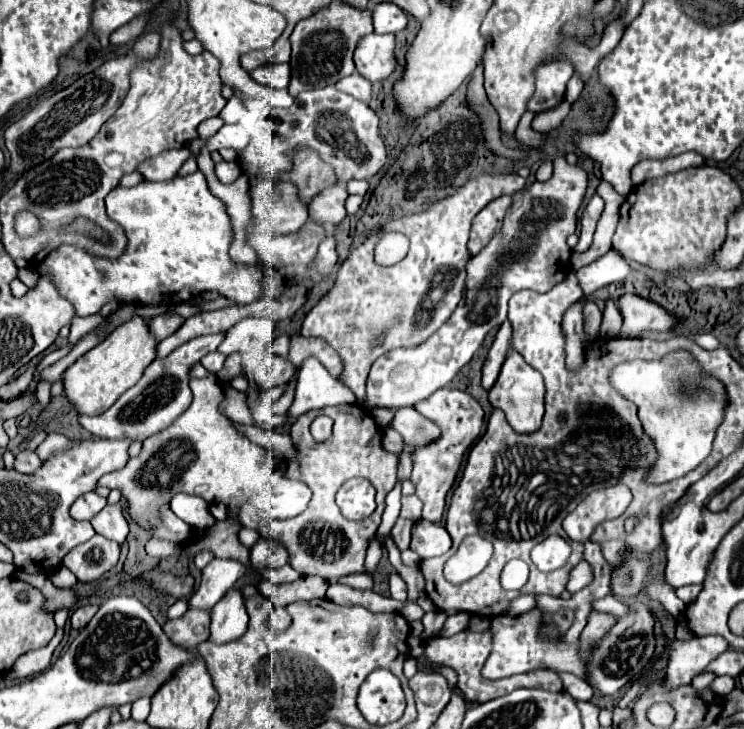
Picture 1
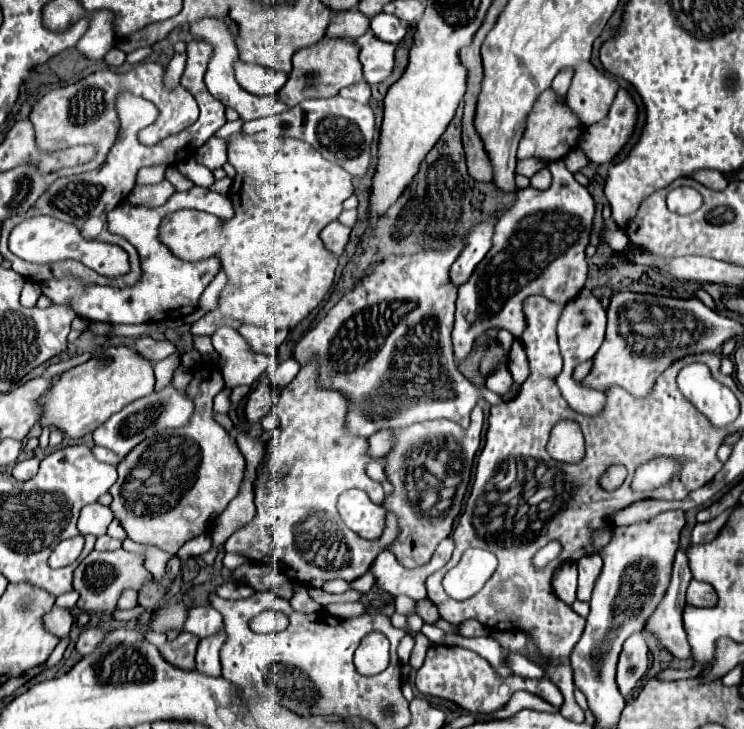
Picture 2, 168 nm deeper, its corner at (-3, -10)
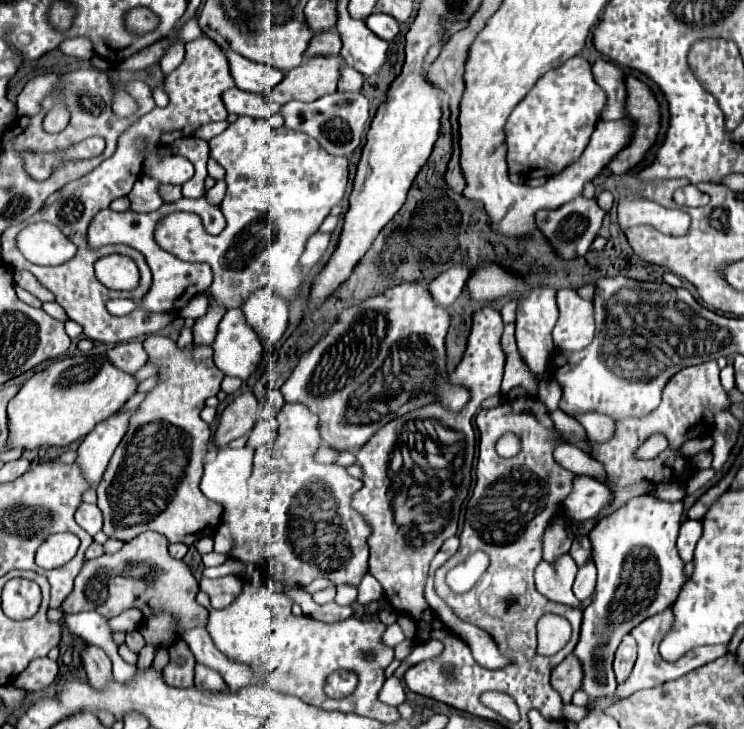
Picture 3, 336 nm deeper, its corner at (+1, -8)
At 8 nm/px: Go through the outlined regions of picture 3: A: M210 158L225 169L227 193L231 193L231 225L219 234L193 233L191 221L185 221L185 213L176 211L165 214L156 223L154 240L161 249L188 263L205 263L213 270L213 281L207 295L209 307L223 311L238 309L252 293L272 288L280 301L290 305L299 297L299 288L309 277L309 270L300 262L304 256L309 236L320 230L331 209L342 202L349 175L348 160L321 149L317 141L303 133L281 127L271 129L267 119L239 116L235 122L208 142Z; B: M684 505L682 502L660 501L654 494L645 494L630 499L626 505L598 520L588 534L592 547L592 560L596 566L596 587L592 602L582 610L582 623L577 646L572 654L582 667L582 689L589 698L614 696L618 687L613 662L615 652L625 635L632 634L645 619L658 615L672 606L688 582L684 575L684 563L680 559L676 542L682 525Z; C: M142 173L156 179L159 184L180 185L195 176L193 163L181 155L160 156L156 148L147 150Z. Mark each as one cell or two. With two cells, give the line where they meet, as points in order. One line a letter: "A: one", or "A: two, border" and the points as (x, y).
A: one
B: one
C: one

